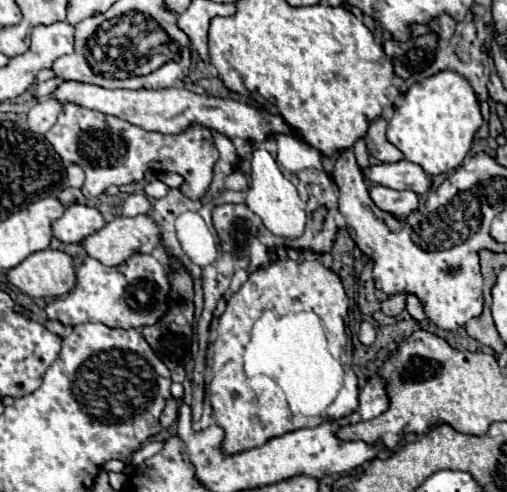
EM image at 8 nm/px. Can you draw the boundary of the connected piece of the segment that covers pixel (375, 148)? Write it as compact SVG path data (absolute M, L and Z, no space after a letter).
M382 117L372 119L366 133L366 145L370 155L380 159L382 163L396 163L404 157L392 143L386 141L386 121Z

